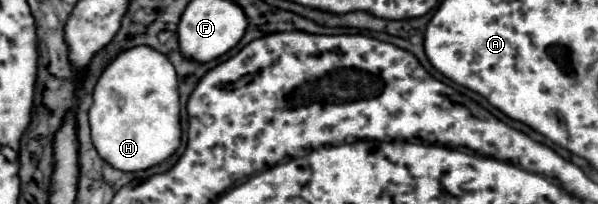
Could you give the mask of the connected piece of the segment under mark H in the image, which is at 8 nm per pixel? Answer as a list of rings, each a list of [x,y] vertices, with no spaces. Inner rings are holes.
[[[149,46],[121,52],[95,84],[89,124],[99,156],[117,170],[147,170],[169,158],[181,144],[181,126],[177,74],[165,54]]]

